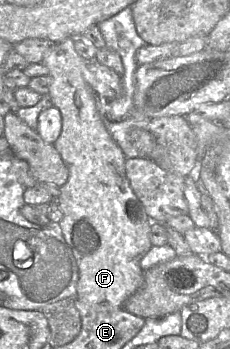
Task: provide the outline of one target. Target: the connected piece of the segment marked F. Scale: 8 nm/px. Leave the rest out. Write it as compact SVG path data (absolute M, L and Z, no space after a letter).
M72 37L54 43L42 60L49 70L51 85L48 96L61 114L61 132L53 143L68 168L67 182L59 188L55 200L62 212L58 225L72 248L79 269L76 298L91 305L97 311L113 311L124 308L125 301L142 285L144 271L140 261L152 247L150 228L152 220L134 193L125 172L126 157L114 141L98 110L97 94L85 81L86 60L77 54Z

